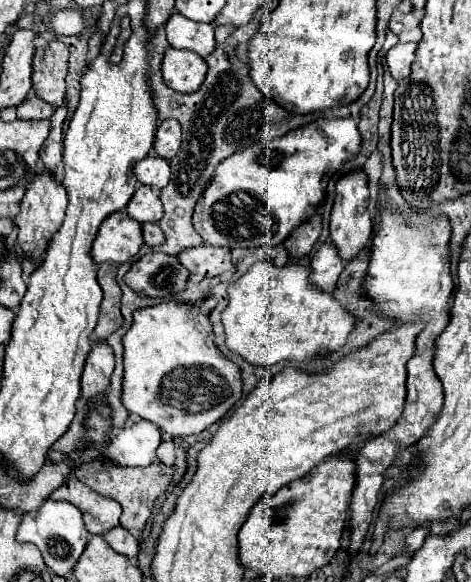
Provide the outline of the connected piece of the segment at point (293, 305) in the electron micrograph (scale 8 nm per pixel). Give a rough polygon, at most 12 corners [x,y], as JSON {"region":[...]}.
{"region":[[257,261],[227,287],[227,347],[253,365],[337,351],[355,315],[311,267]]}

